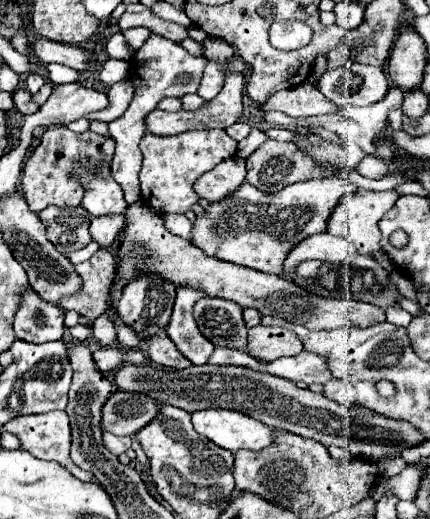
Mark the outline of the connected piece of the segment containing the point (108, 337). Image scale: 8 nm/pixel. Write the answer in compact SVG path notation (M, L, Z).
M110 306L102 316L94 320L92 332L94 332L94 340L100 346L112 346L116 342L116 322L110 318Z

